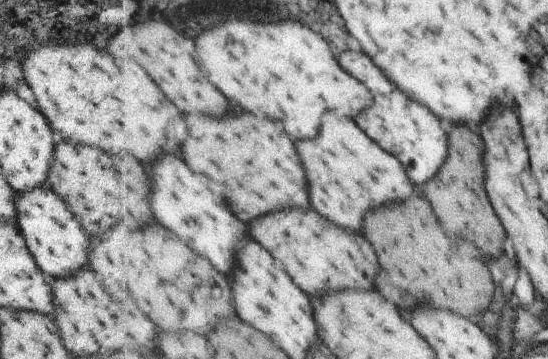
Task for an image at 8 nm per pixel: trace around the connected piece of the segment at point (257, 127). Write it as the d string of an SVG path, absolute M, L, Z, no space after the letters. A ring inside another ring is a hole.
M234 105L232 115L188 115L192 139L184 145L188 165L236 191L240 203L248 203L252 217L280 211L288 205L310 205L308 179L300 163L300 155L284 129L284 123L258 119L256 115Z

